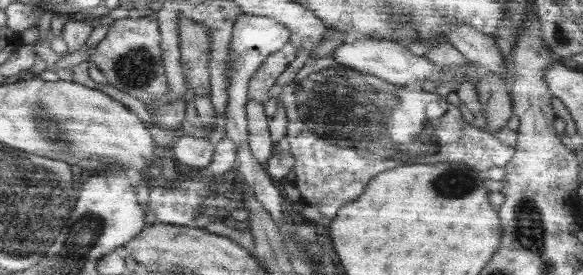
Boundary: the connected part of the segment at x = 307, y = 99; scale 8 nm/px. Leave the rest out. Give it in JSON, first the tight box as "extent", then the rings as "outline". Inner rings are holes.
{"extent":[270,51,515,223],"outline":[[[334,51],[329,55],[323,56],[318,60],[308,59],[301,70],[298,70],[296,76],[288,85],[276,85],[270,90],[270,97],[277,98],[283,105],[288,116],[287,124],[287,138],[290,142],[290,153],[294,157],[294,182],[293,185],[300,191],[302,201],[312,207],[318,208],[323,220],[323,223],[329,222],[333,219],[342,206],[346,203],[354,201],[358,196],[364,193],[364,188],[375,178],[376,175],[397,168],[398,166],[406,166],[408,164],[428,164],[434,165],[437,163],[450,163],[452,165],[464,165],[470,169],[474,169],[480,174],[486,175],[487,171],[492,167],[504,169],[508,162],[513,158],[515,148],[504,146],[496,135],[486,133],[484,129],[480,130],[471,122],[466,122],[463,118],[459,106],[455,106],[446,100],[446,96],[441,97],[436,92],[431,93],[428,91],[411,91],[406,88],[398,88],[396,85],[390,84],[377,76],[372,76],[362,73],[359,70],[348,68],[343,64],[335,61]],[[396,150],[402,150],[402,154],[410,154],[410,158],[400,158],[400,152],[394,154]]]}

